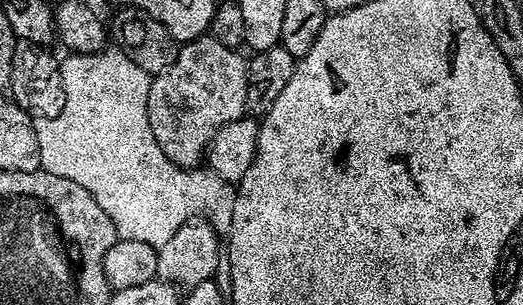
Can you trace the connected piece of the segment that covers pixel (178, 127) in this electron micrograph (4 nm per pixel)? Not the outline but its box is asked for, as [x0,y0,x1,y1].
[147,36,249,170]

